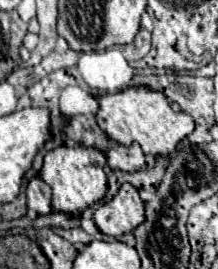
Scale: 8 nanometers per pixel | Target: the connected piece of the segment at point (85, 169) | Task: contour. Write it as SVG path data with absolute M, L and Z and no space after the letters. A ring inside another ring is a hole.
M60 146L54 152L48 152L44 156L40 178L52 188L52 208L56 212L80 216L86 208L100 202L108 190L104 166L106 166L106 156L94 148Z

